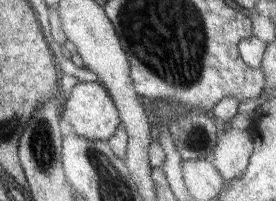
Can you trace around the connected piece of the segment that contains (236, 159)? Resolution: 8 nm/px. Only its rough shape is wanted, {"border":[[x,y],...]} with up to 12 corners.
{"border":[[232,127],[211,160],[225,180],[244,176],[251,134]]}

